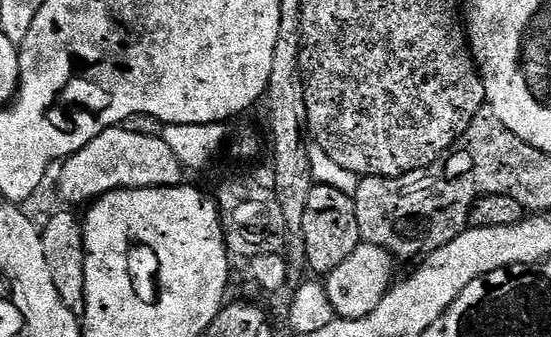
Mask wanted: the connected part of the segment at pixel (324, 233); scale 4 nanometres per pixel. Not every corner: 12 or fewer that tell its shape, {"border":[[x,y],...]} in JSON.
{"border":[[314,185],[305,253],[327,277],[363,240],[354,196]]}

